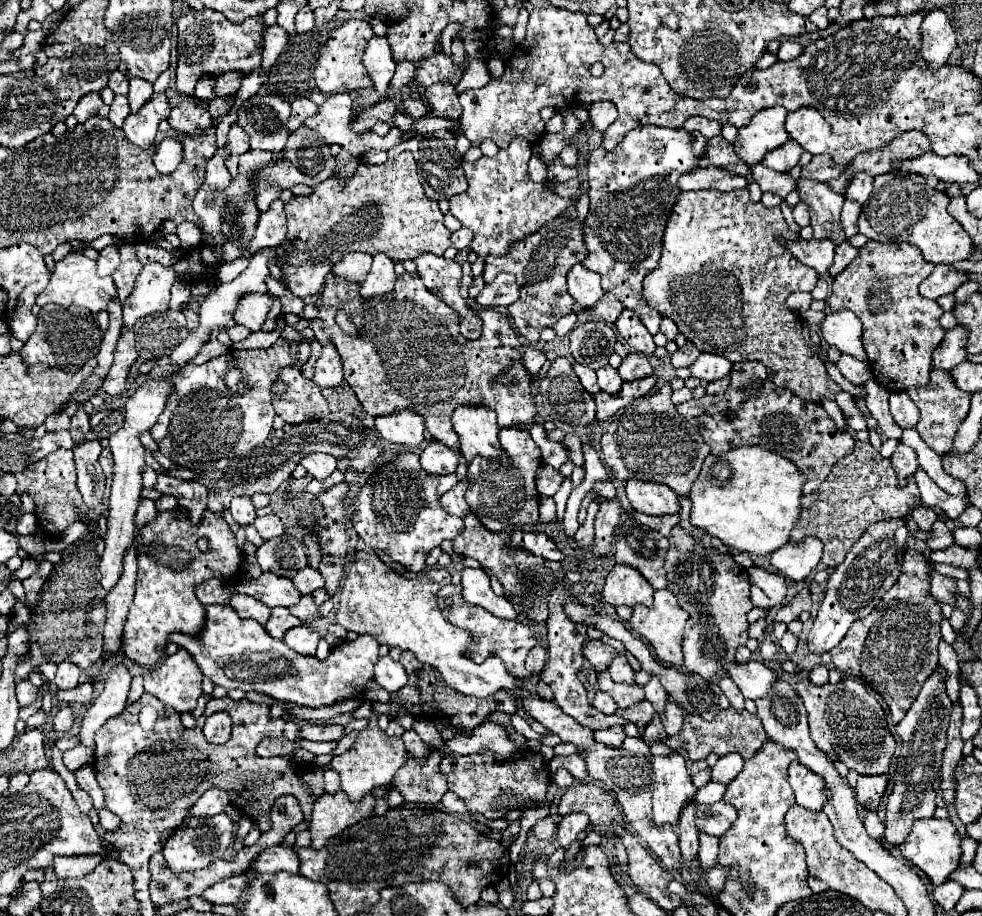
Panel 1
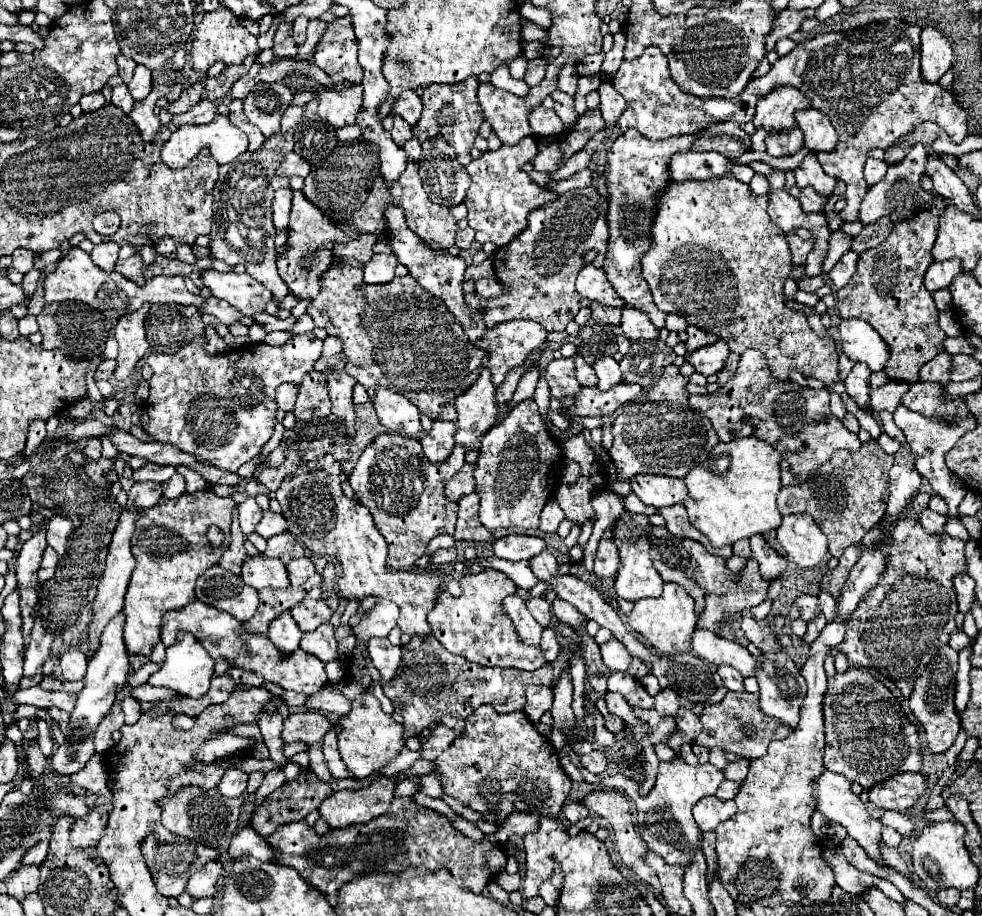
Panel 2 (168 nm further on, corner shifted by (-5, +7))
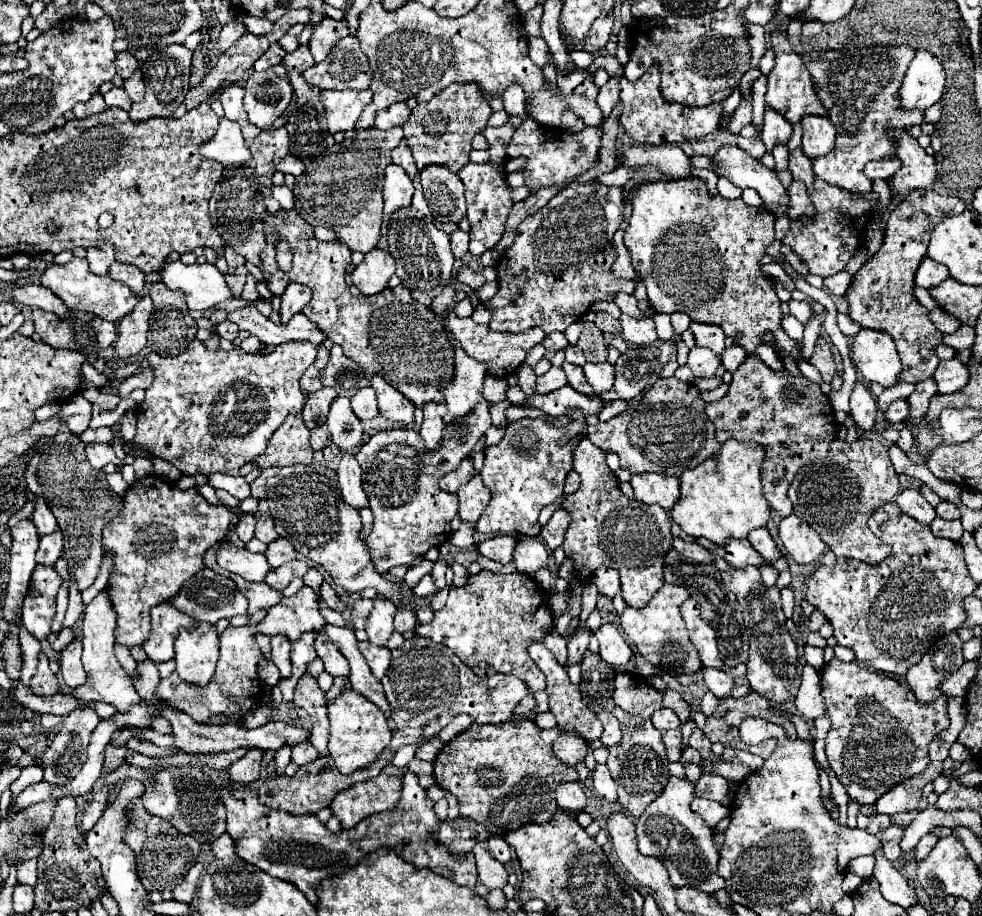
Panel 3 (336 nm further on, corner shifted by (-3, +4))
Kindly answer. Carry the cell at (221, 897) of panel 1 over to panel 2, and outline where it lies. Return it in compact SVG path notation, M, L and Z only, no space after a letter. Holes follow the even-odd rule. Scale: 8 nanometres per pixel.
M209 861L205 863L197 873L193 873L187 881L185 891L193 897L193 899L201 899L201 897L213 897L217 893L217 879L221 877L221 869L223 865L217 861Z

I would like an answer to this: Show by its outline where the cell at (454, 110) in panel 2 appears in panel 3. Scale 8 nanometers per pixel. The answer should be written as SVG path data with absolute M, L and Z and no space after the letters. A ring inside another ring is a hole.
M453 83L435 94L433 100L417 104L403 126L405 140L413 150L417 168L423 170L429 164L443 164L453 172L459 172L469 162L471 138L487 126L491 114L493 110L485 102L485 98L481 96L481 88L477 88L475 83Z

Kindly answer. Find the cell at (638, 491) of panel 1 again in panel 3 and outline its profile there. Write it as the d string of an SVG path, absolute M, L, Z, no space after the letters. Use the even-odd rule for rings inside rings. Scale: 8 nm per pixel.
M635 474L631 478L635 500L645 504L657 504L667 512L679 500L679 478L665 474Z

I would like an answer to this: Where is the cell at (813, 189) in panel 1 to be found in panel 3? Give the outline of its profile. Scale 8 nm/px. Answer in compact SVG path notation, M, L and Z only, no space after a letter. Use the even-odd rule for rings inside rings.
M797 148L797 150L791 154L791 158L789 158L789 172L793 174L795 180L803 180L809 190L813 188L813 182L815 182L813 162L801 152L801 148Z

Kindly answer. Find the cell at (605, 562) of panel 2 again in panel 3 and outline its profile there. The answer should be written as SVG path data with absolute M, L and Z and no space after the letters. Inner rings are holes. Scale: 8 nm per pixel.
M601 566L591 582L597 586L597 590L609 598L613 598L615 594L619 594L619 576L617 576L617 570L611 570L609 566Z

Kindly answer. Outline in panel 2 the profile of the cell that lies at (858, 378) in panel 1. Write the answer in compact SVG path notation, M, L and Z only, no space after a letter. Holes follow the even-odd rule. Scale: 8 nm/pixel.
M855 363L855 367L849 373L849 377L843 381L847 395L865 411L871 409L871 403L869 403L869 391L871 391L869 375L871 375L871 371L867 371L865 365Z

